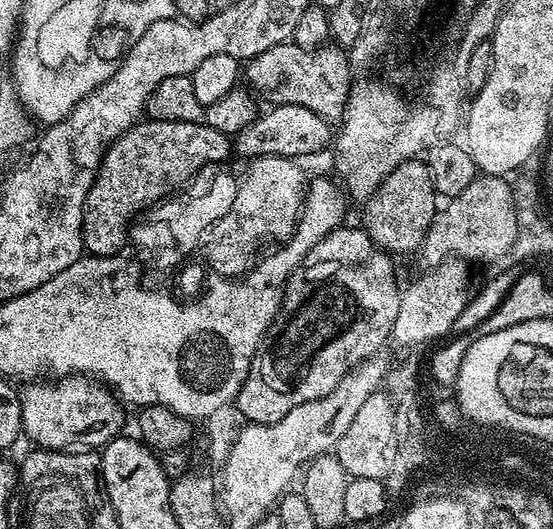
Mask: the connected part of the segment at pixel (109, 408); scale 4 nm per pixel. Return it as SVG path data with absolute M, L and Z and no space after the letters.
M78 374L62 376L56 382L29 382L20 389L19 395L24 435L29 435L38 449L50 452L100 450L108 441L122 435L126 409L99 380Z

